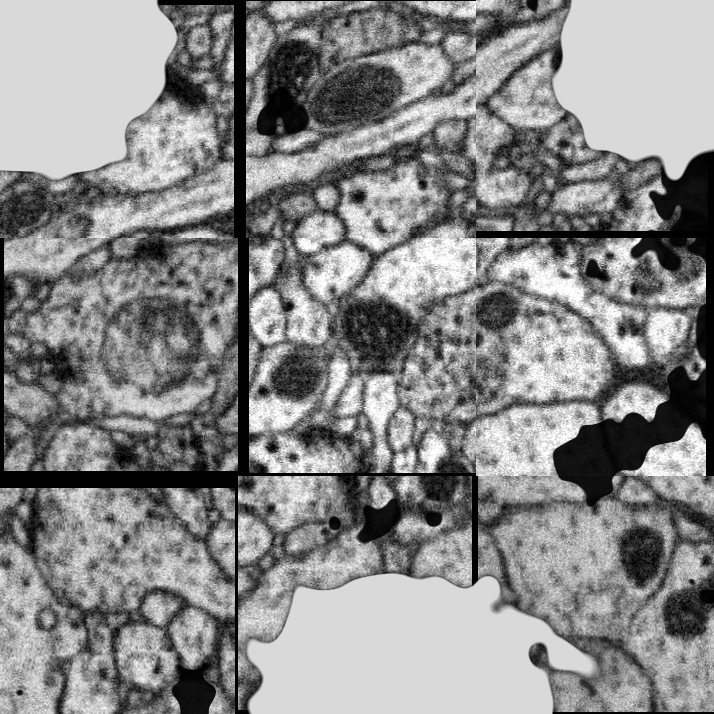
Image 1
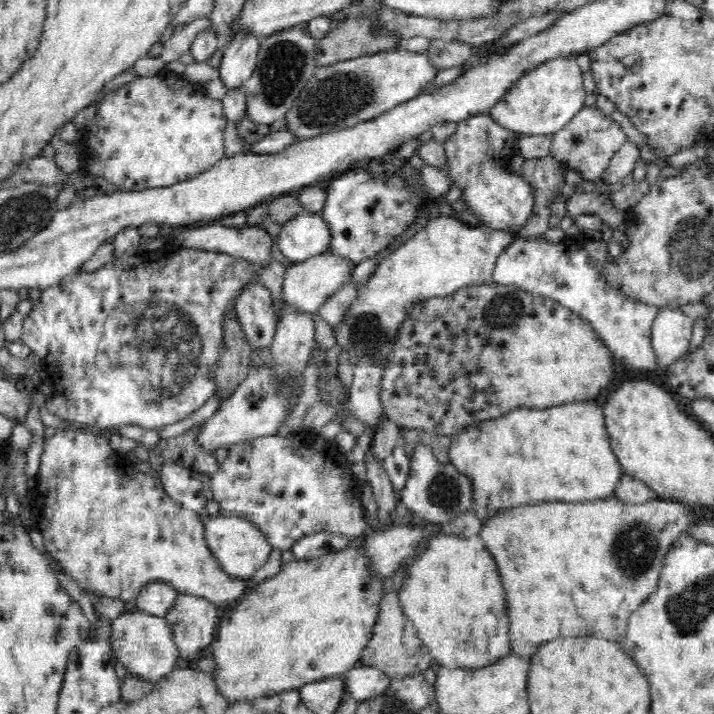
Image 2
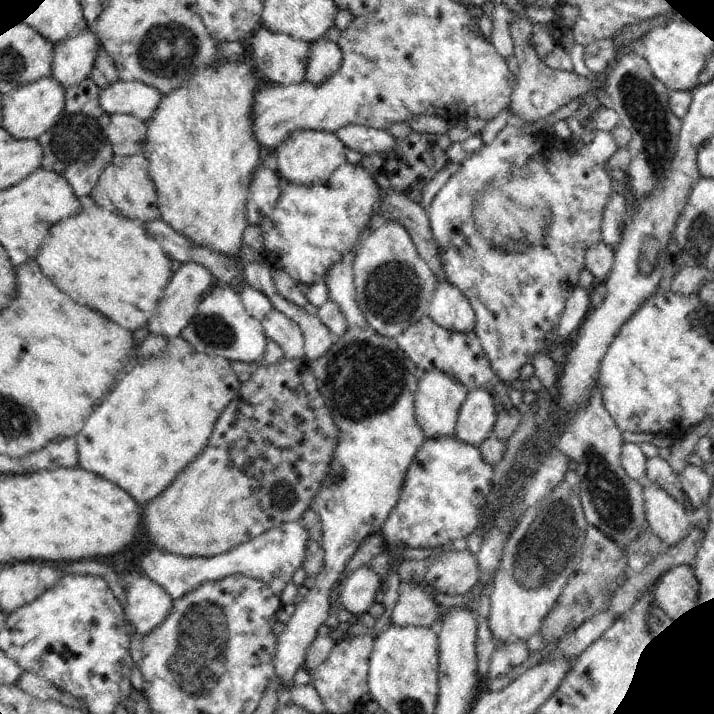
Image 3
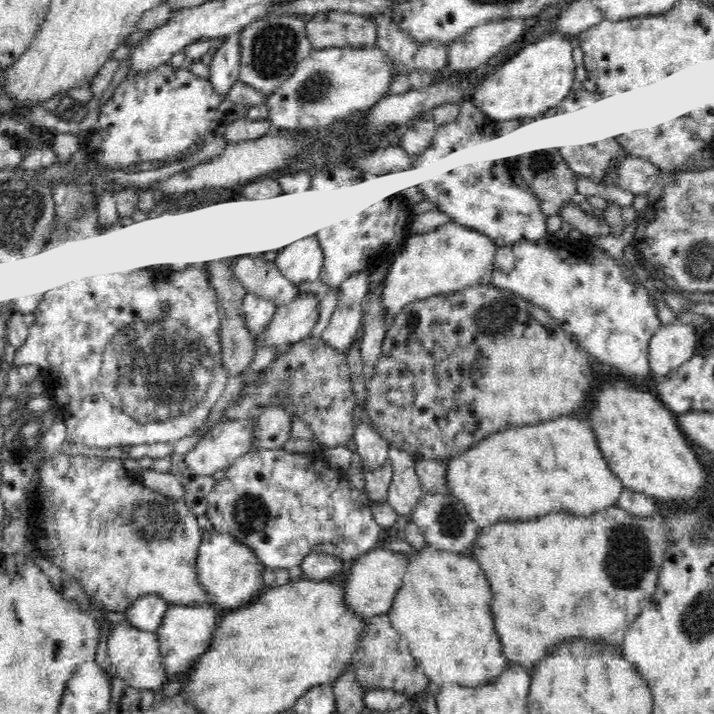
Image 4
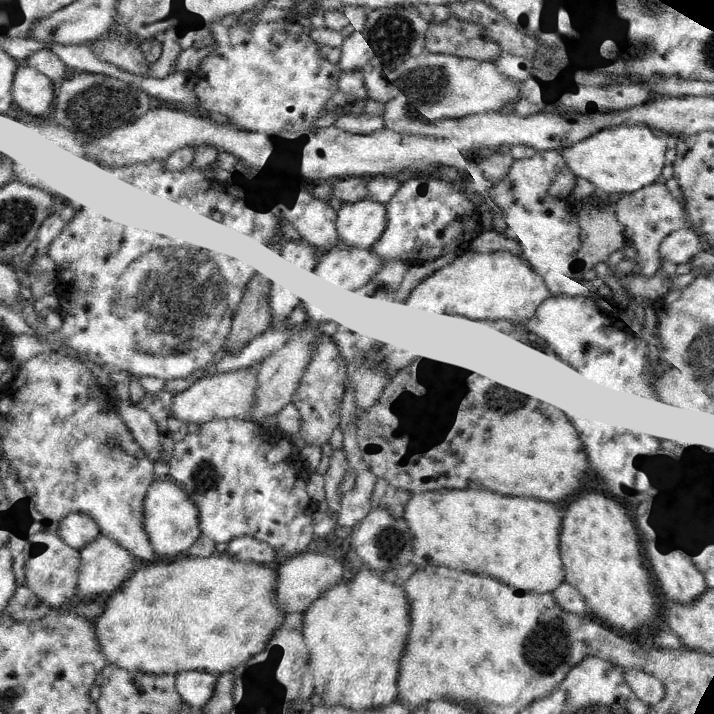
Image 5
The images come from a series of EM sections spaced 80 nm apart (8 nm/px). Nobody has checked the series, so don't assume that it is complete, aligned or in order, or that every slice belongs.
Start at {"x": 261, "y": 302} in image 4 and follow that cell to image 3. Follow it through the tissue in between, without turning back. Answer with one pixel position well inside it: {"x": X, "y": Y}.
{"x": 449, "y": 309}

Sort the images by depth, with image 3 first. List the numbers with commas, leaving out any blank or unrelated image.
3, 1, 2, 5, 4

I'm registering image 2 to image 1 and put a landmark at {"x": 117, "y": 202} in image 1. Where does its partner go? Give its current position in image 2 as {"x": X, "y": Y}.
{"x": 122, "y": 198}

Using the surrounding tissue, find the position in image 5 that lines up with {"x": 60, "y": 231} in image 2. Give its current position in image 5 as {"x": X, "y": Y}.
{"x": 141, "y": 128}

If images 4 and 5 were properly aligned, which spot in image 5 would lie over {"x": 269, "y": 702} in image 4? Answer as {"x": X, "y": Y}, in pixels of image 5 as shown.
{"x": 150, "y": 664}

